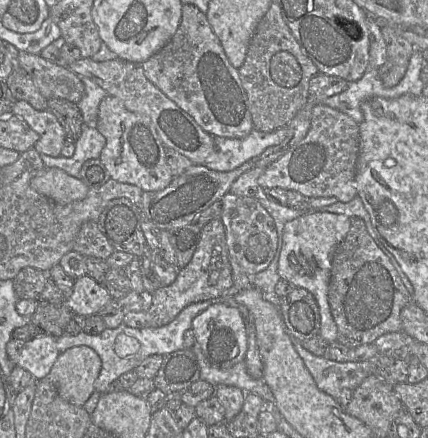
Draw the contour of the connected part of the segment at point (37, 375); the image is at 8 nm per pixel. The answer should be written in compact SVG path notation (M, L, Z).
M43 334L25 342L16 365L29 371L37 381L46 377L60 355L56 339Z

